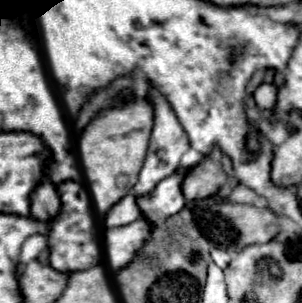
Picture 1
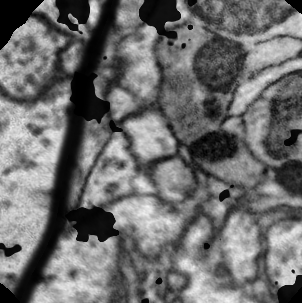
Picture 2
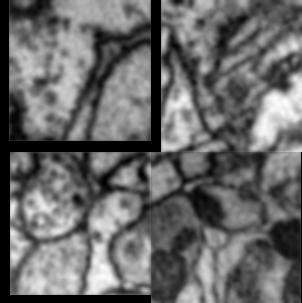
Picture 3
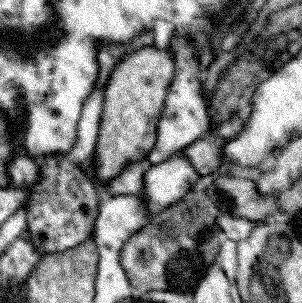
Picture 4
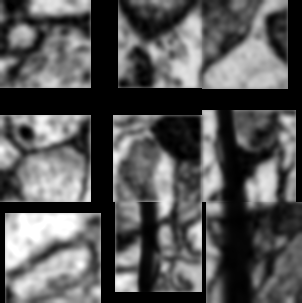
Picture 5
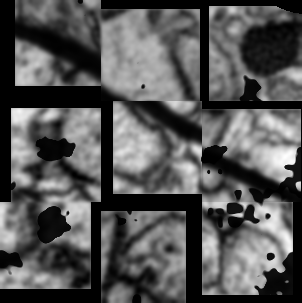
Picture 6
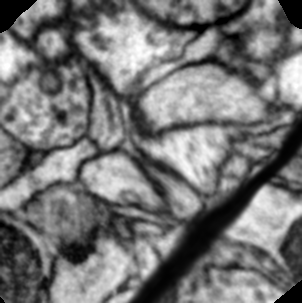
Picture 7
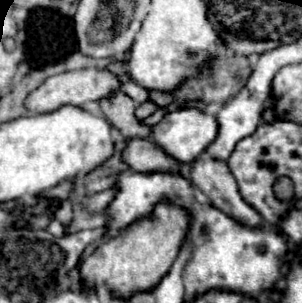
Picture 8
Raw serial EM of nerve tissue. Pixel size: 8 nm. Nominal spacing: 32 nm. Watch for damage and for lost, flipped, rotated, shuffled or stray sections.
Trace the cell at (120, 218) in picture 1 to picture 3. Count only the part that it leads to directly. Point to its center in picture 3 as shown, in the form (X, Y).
(128, 175)

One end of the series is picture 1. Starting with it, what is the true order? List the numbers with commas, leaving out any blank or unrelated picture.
1, 2, 3, 4, 5, 6, 7, 8

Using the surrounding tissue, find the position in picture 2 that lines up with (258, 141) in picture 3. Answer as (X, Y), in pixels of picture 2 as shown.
(199, 222)

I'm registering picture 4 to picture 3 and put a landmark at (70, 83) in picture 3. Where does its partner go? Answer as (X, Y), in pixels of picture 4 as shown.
(73, 95)

